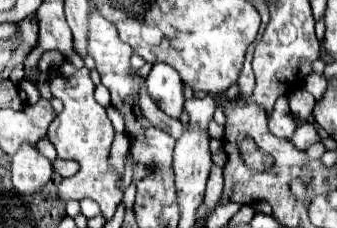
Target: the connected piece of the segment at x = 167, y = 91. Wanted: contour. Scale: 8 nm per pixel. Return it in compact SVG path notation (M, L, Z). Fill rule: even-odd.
M155 64L145 84L147 84L147 94L151 94L151 100L155 100L155 104L159 104L159 108L167 116L179 118L183 110L184 84L181 76L175 72L175 68L167 64Z

